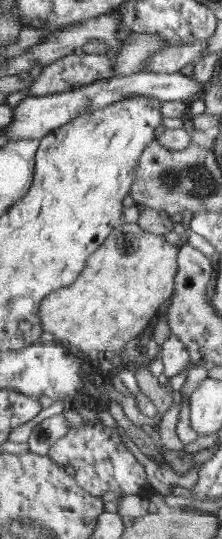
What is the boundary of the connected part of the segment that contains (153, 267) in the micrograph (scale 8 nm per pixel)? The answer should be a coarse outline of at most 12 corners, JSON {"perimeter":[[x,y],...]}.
{"perimeter":[[117,225],[38,313],[55,342],[123,350],[174,297],[181,247]]}

